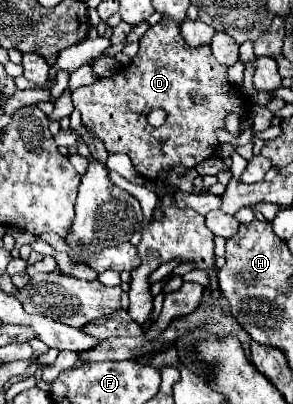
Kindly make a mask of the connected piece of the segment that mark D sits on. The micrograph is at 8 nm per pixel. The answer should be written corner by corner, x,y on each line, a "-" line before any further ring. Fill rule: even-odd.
162,17
156,25
152,25
142,37
140,37
140,51
132,59
130,65
122,67
114,77
110,79
98,79
92,85
78,87
72,91
74,109
82,113
84,127
94,133
98,139
104,141
108,153
124,153
132,159
134,169
144,177
154,181
160,169
168,169
174,165
194,167
206,159
210,159
218,149
218,135
216,129
226,127
226,117
230,113
239,116
246,113
248,100
228,83
228,67
222,63
216,63
210,45
200,47
188,47
180,35
180,25
174,23
168,17
-
152,107
162,107
168,113
166,125
154,129
146,121
146,113

